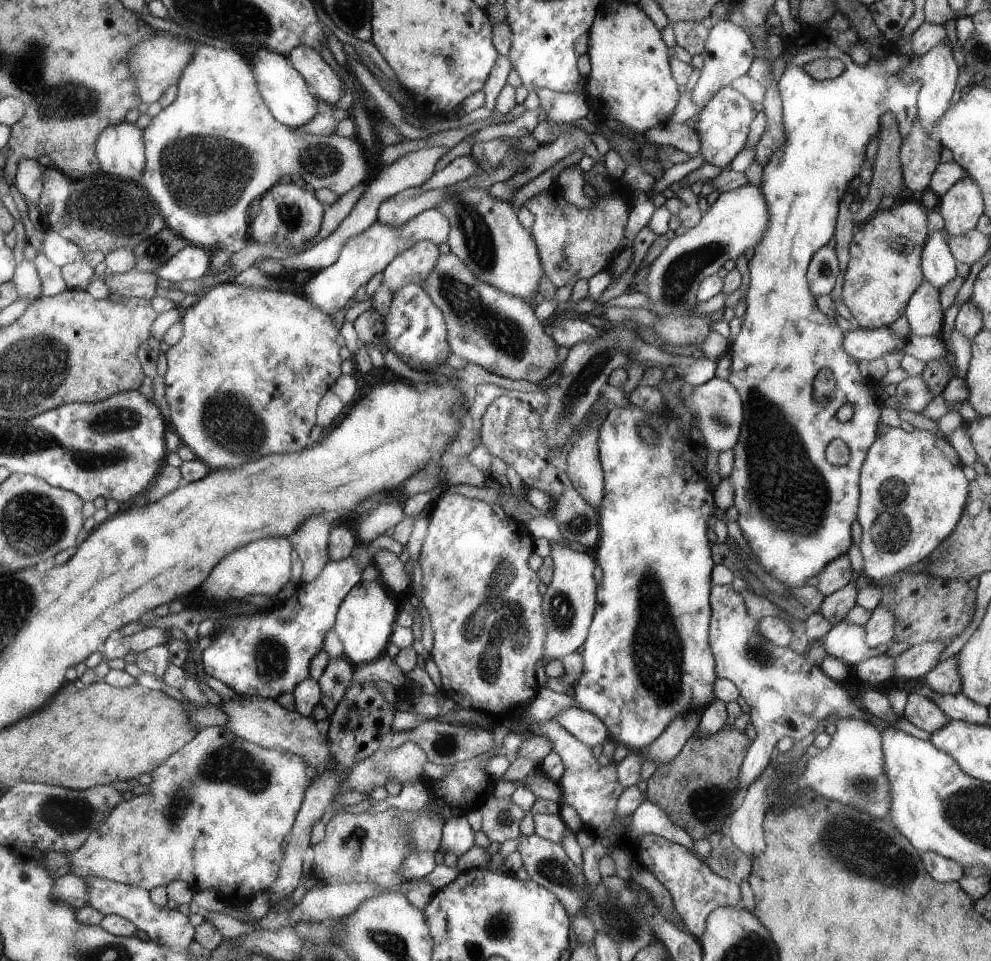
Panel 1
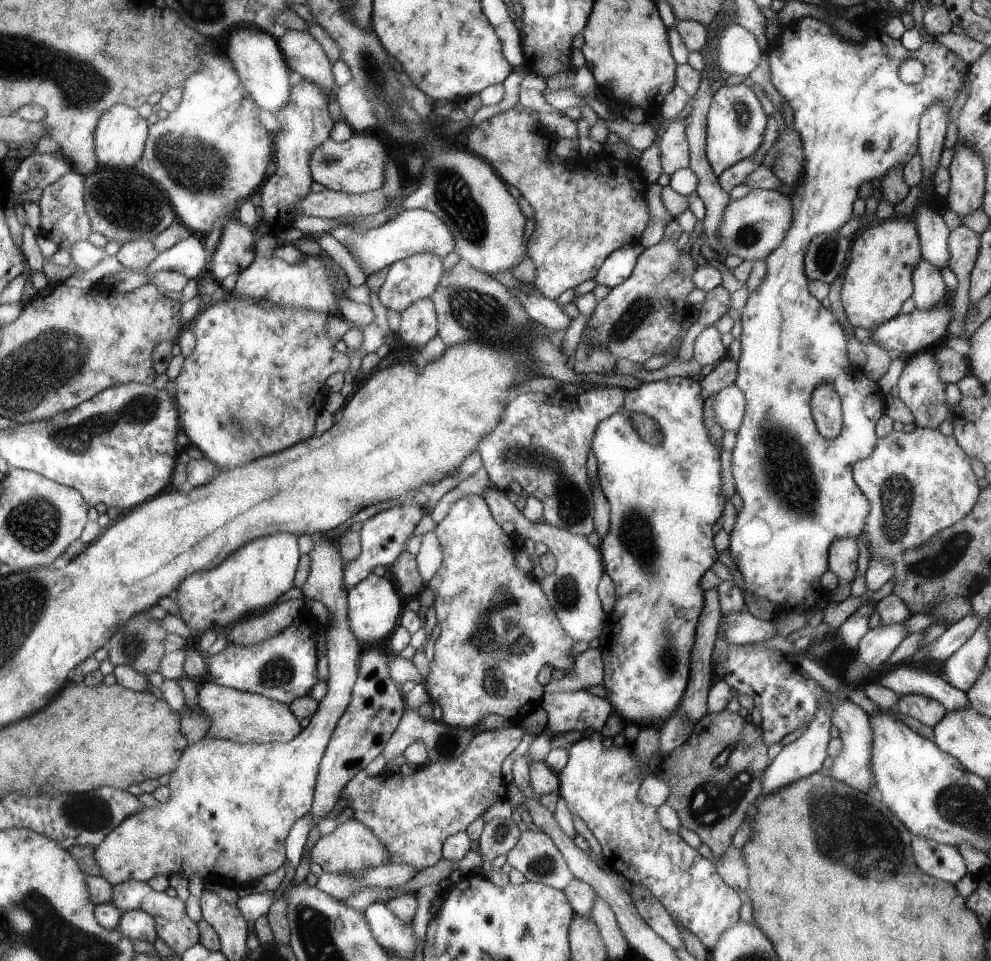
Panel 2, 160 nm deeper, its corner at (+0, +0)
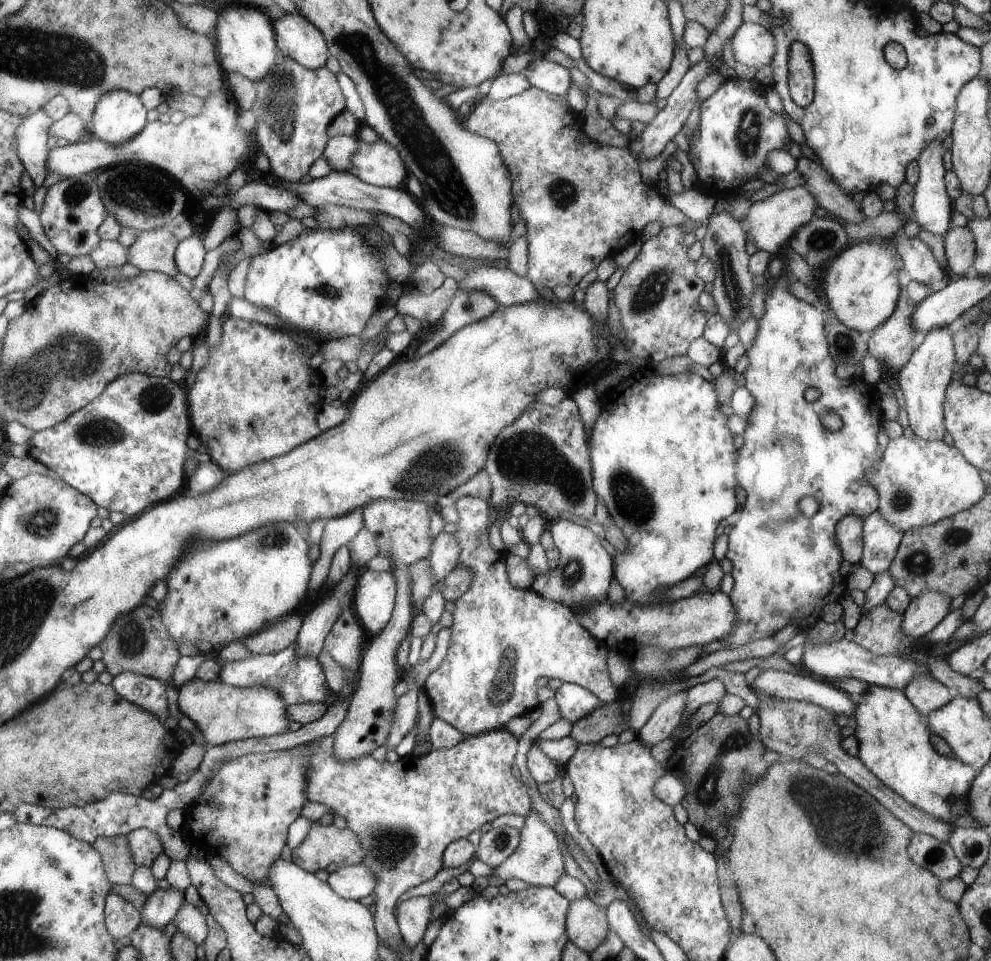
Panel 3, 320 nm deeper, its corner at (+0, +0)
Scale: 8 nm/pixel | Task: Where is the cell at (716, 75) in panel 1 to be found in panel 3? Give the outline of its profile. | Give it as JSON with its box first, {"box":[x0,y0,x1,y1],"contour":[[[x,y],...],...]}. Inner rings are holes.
{"box":[731,23,775,71],"contour":[[[742,23],[731,38],[734,58],[758,71],[771,64],[775,50],[775,38],[770,29],[760,23]]]}

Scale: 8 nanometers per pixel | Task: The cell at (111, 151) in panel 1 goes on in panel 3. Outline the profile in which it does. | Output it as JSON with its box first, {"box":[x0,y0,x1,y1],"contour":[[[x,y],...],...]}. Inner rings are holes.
{"box":[93,89,148,145],"contour":[[[124,89],[102,96],[95,107],[93,120],[93,134],[113,145],[136,138],[148,122],[140,95]]]}

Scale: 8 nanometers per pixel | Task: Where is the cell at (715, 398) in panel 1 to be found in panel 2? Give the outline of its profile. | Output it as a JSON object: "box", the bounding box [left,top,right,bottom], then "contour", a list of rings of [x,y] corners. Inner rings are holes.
{"box":[713,384,747,430],"contour":[[[735,384],[727,386],[713,394],[715,419],[721,427],[727,430],[737,430],[746,418],[747,399],[743,389]]]}

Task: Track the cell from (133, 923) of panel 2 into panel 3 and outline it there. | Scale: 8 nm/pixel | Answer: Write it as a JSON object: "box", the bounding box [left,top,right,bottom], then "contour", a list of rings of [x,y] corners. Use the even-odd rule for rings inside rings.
{"box":[141,887,186,929],"contour":[[[178,887],[158,889],[148,896],[144,908],[141,908],[141,923],[164,929],[186,902],[184,891]]]}

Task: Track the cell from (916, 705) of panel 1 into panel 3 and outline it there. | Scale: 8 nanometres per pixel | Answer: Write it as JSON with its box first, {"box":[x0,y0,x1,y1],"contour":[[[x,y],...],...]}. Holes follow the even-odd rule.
{"box":[903,670,955,716],"contour":[[[929,670],[916,671],[903,691],[922,716],[948,704],[955,695],[953,690],[936,679]]]}

